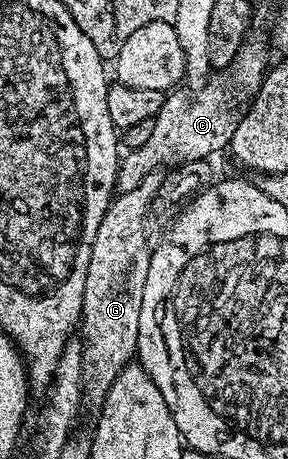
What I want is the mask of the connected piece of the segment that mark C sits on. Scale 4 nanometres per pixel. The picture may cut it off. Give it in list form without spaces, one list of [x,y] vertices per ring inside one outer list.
[[[250,36],[227,68],[194,86],[191,93],[186,93],[182,87],[172,90],[154,117],[155,126],[150,138],[140,148],[128,150],[120,158],[116,188],[120,192],[131,190],[139,187],[154,169],[205,161],[221,149],[226,150],[241,114],[239,109],[233,108],[239,103],[248,104],[265,77],[269,62],[264,53],[262,41]]]

